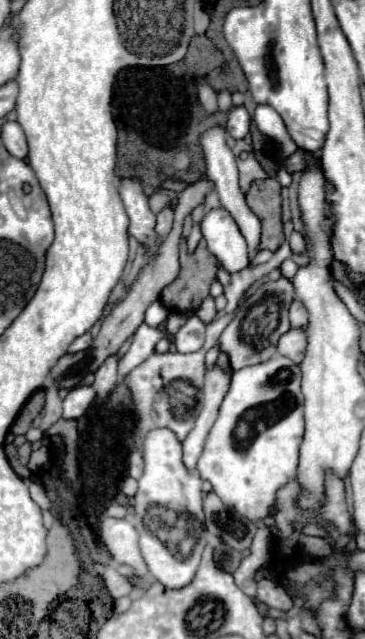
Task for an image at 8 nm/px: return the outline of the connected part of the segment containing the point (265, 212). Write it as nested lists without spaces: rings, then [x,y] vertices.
[[[273,178],[257,180],[247,192],[247,206],[261,220],[261,246],[259,250],[275,252],[283,242],[283,224],[281,224],[281,184]]]

